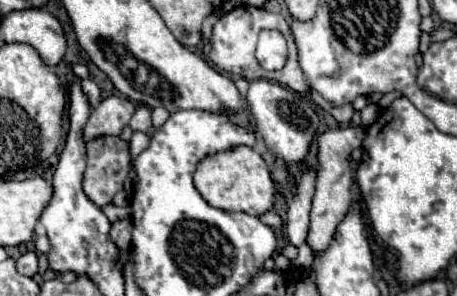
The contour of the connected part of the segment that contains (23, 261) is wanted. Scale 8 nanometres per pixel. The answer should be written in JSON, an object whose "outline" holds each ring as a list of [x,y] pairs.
{"outline":[[[32,251],[24,253],[16,263],[18,263],[18,265],[16,265],[18,271],[20,271],[22,275],[26,275],[26,277],[32,277],[32,275],[38,273],[38,257],[36,257],[36,253],[32,253]]]}

